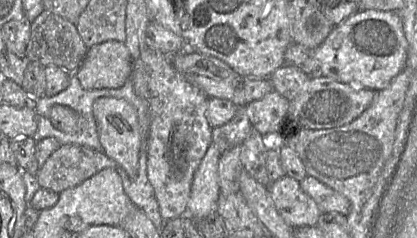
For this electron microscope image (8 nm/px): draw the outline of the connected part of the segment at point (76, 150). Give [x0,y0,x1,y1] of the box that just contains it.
[37,144,96,193]

